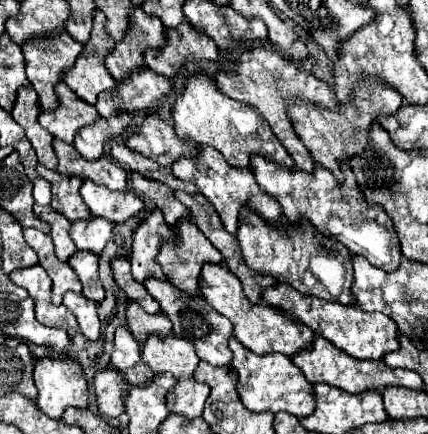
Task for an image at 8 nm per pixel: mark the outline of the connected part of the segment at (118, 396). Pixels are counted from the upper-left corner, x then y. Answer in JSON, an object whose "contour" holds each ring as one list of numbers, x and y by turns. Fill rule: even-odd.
{"contour":[[114,368,98,372,94,378,94,390,100,414,106,418,118,418,124,412,128,388,130,386,122,380,120,372,116,372]]}

